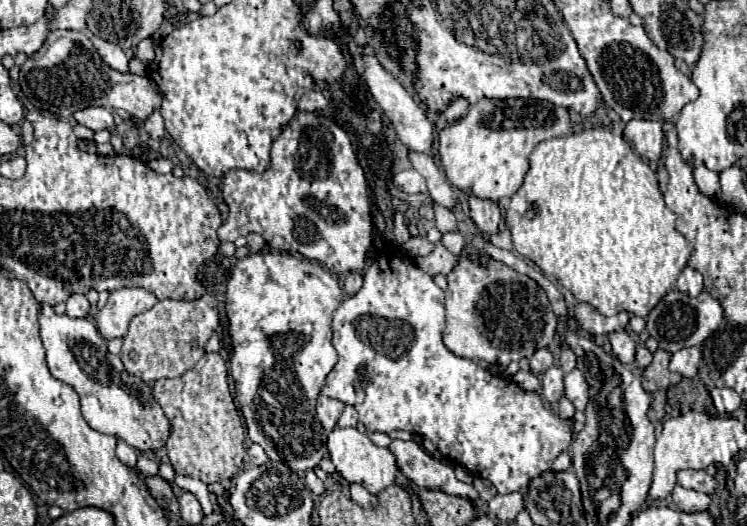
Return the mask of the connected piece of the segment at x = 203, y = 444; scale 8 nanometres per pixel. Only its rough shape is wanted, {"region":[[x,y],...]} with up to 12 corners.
{"region":[[207,352],[153,396],[177,474],[241,470],[247,434],[225,360]]}

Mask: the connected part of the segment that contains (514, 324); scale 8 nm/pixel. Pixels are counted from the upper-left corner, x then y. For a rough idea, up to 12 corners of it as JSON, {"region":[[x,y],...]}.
{"region":[[497,260],[447,274],[443,342],[507,366],[553,342],[545,290]]}

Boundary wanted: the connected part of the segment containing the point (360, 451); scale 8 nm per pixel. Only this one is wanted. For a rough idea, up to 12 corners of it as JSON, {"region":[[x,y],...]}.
{"region":[[335,428],[327,448],[347,482],[379,494],[395,482],[389,448],[357,428]]}

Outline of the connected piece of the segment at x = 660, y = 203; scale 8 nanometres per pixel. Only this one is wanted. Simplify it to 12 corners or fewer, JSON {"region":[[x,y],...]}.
{"region":[[603,128],[537,144],[515,250],[641,318],[691,244]]}

